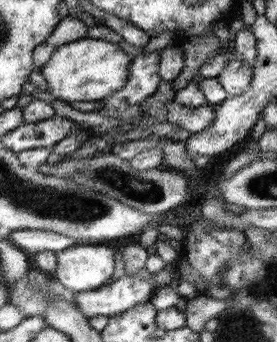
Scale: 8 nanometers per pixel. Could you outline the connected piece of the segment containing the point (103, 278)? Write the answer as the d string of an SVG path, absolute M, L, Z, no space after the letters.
M72 245L56 253L54 280L75 293L94 290L109 283L115 269L115 250L108 245Z

